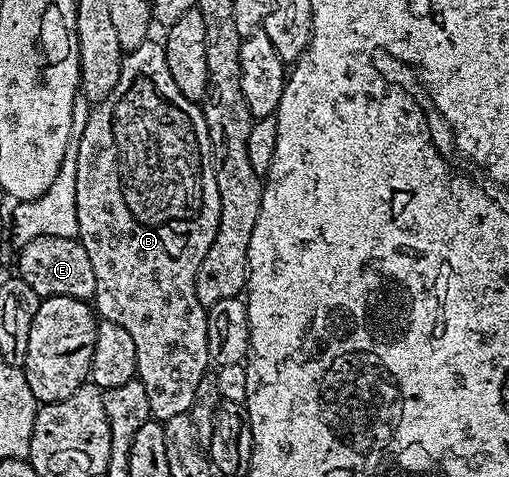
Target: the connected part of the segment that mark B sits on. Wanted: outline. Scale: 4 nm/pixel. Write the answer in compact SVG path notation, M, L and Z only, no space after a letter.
M149 39L138 47L127 50L124 62L118 75L118 83L114 83L114 91L105 101L99 102L96 109L88 117L84 125L84 134L79 134L76 150L78 151L78 167L76 168L76 194L78 195L78 238L82 247L86 247L86 255L90 255L90 267L94 267L96 280L96 296L94 309L103 320L118 323L134 339L134 348L138 351L138 367L136 376L146 387L146 399L150 399L150 411L155 420L163 423L174 415L189 412L194 403L194 391L198 391L198 383L209 372L208 356L208 310L201 305L196 294L196 276L198 267L202 267L202 259L206 259L206 251L210 251L210 243L214 243L214 235L218 231L220 218L220 200L218 199L218 183L214 175L214 163L210 151L210 135L206 131L206 119L203 108L197 102L186 99L170 76L170 67L166 67L166 51L159 40Z

